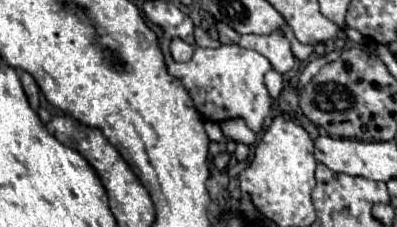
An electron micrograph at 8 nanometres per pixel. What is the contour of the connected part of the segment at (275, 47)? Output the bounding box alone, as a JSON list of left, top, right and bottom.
[240,29,296,73]

